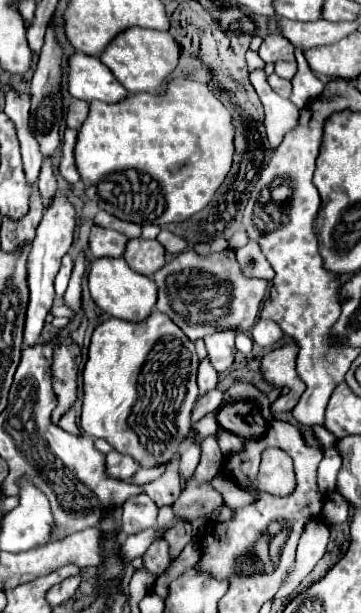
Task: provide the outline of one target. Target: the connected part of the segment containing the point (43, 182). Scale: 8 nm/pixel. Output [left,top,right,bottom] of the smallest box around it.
[38,157,56,207]

